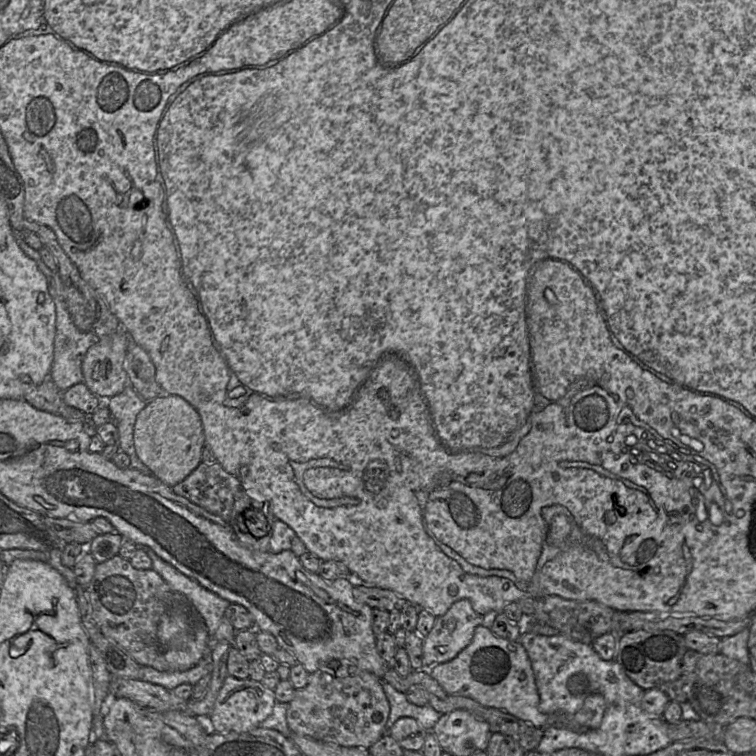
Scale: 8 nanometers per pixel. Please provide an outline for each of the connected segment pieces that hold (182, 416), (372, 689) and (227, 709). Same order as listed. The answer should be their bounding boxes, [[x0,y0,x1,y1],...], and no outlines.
[[133,393,205,487],[286,667,390,750],[210,675,276,733]]

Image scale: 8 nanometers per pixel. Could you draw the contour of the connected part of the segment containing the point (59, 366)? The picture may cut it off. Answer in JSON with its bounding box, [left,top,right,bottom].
[34,261,96,392]

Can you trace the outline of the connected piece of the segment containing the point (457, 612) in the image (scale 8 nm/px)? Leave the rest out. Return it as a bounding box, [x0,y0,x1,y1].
[423,599,486,670]

